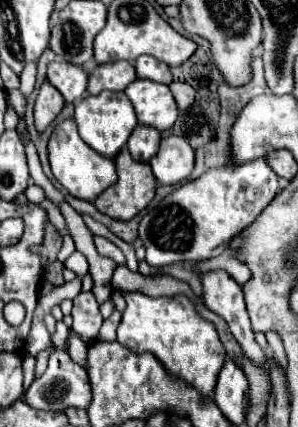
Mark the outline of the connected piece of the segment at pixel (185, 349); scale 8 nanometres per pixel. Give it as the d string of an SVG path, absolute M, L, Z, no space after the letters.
M126 293L124 299L128 305L118 327L118 341L132 353L154 353L170 375L184 379L184 383L194 387L202 397L212 395L218 373L226 361L226 349L214 325L204 321L184 295L176 295L174 299L152 299L142 293Z

